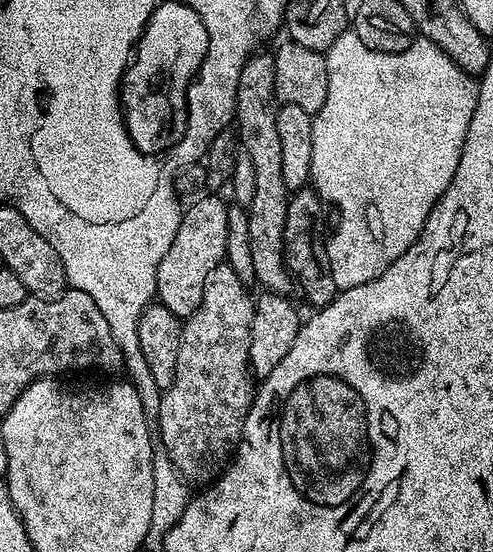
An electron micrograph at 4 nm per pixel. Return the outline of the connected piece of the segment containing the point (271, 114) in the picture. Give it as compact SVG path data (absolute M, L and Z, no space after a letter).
M255 53L240 69L240 85L236 89L236 109L234 117L238 127L238 139L242 142L241 150L250 156L252 165L256 169L256 193L252 193L252 201L248 204L246 216L248 217L248 237L252 245L252 265L254 266L254 279L259 288L275 291L278 295L289 296L292 291L290 271L286 268L286 252L284 251L284 229L288 217L288 201L290 195L284 185L284 173L280 173L280 137L276 130L276 113L280 106L274 90L276 89L276 65L273 54Z

